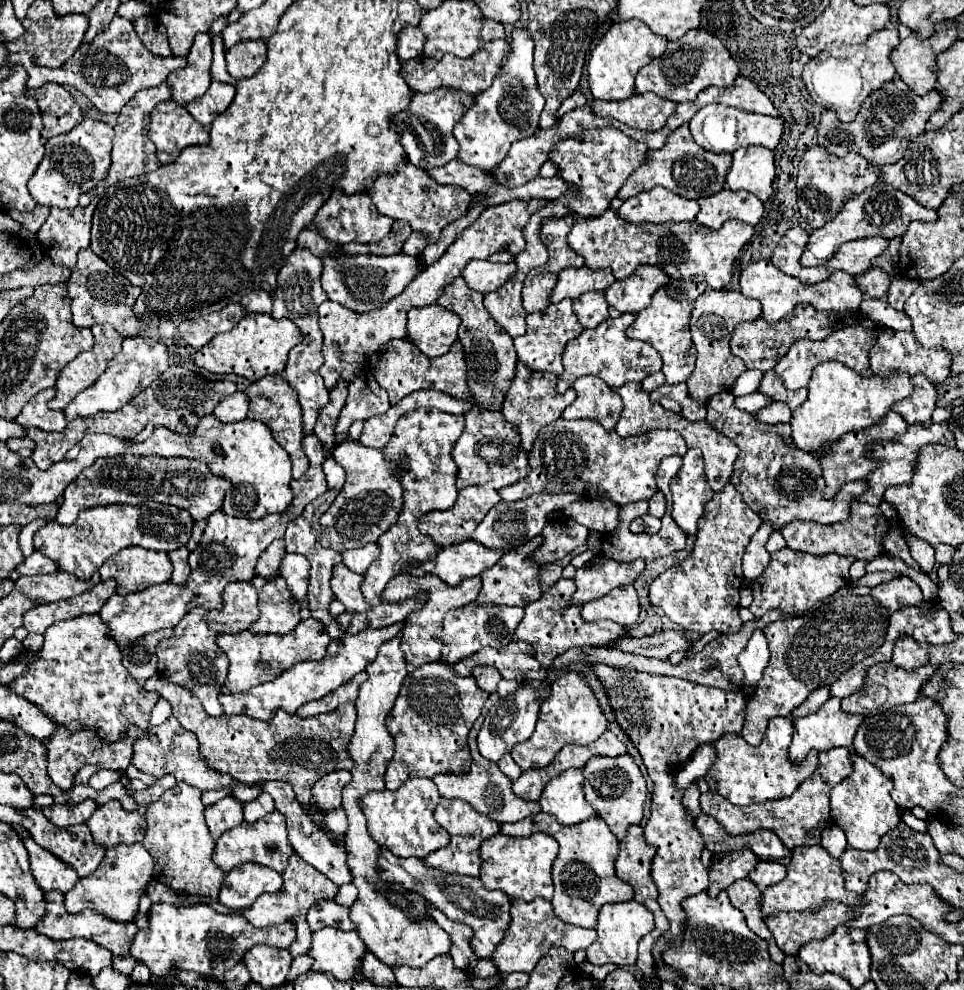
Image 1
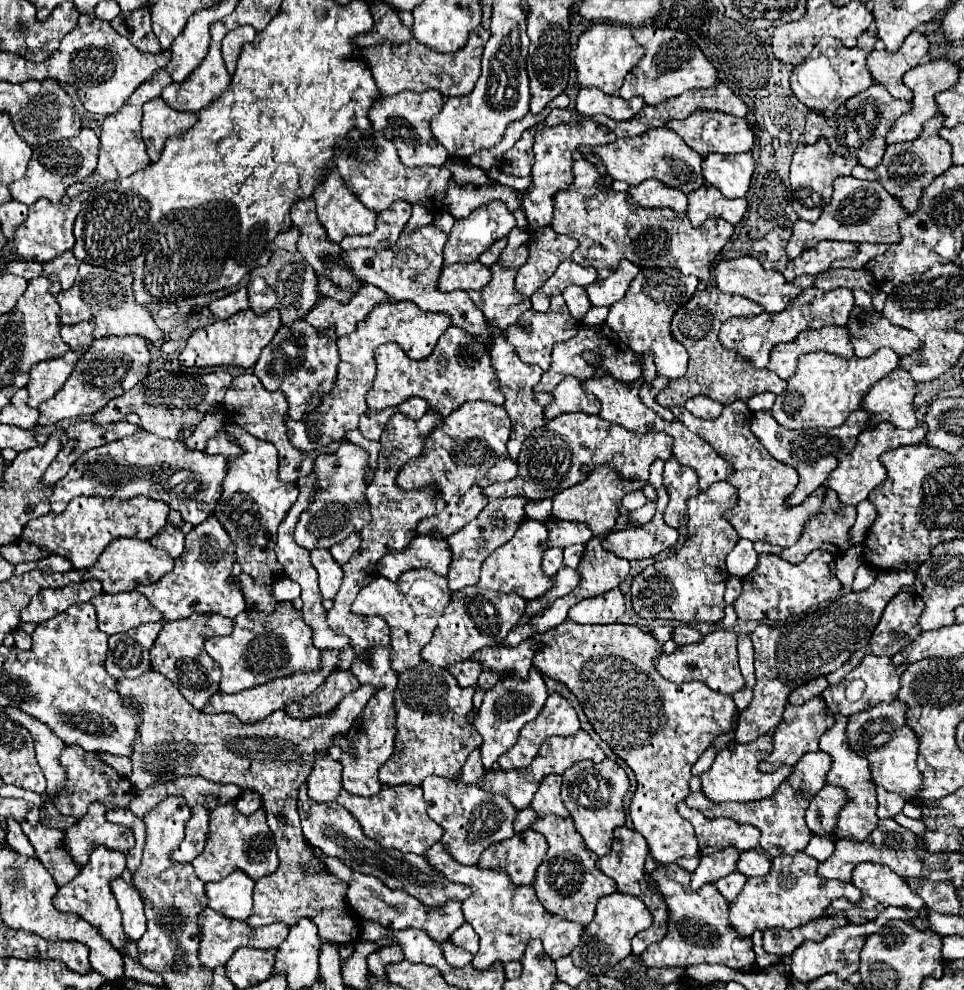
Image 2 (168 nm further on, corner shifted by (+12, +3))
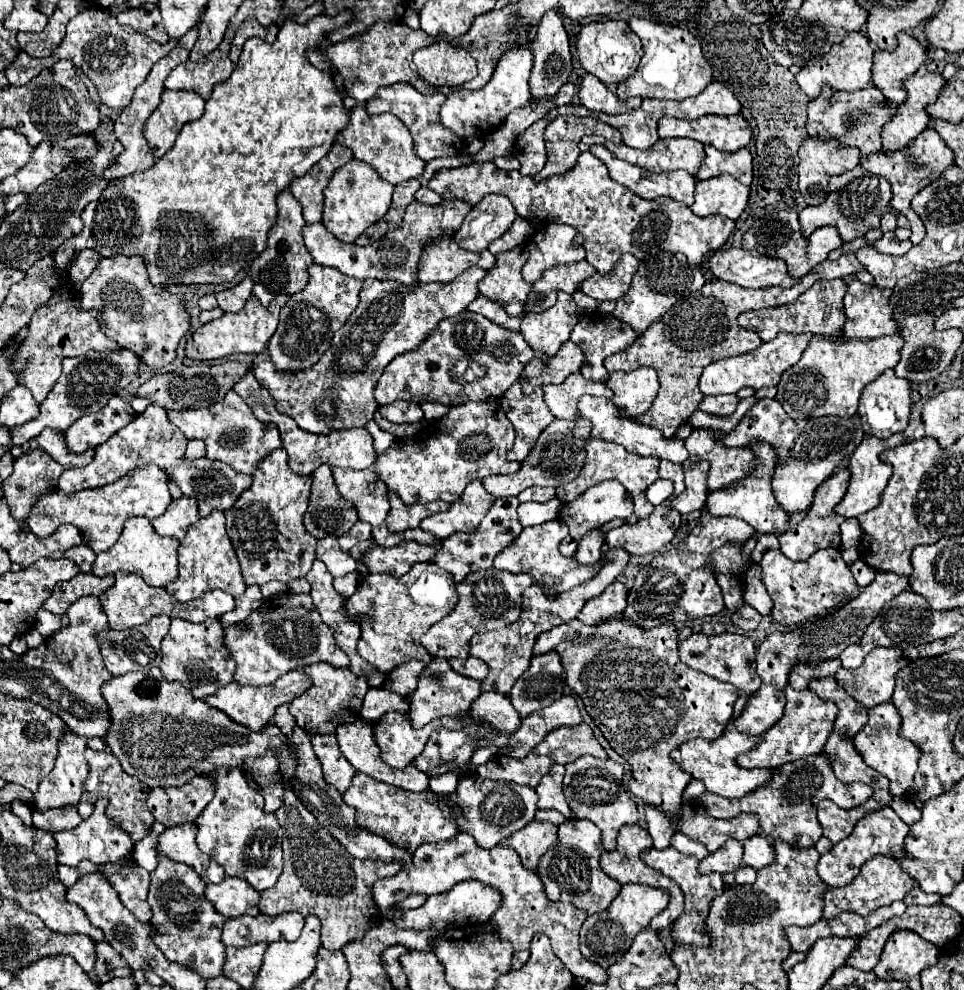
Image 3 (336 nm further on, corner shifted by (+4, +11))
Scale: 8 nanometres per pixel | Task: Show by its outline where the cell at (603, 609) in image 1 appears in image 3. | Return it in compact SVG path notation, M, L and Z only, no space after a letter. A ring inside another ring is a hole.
M614 580L600 596L586 602L578 620L584 624L600 624L610 618L618 618L626 608L628 590L620 580Z

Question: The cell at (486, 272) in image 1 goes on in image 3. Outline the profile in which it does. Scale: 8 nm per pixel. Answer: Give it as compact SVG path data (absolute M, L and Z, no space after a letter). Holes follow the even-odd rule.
M444 234L442 240L436 240L424 246L424 254L420 256L418 282L448 284L470 266L492 270L494 264L496 260L490 250L482 250L482 252L462 250L454 242L452 234Z

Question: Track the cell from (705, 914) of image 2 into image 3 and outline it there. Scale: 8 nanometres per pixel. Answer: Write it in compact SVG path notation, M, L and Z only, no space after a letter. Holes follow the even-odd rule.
M654 846L652 848L646 848L640 858L660 870L664 876L668 876L670 880L678 882L678 886L682 888L684 892L684 912L680 914L680 918L674 922L674 942L676 944L696 944L696 946L702 946L702 944L710 944L710 938L706 936L706 932L702 930L704 926L704 920L708 916L708 910L710 910L710 902L720 896L720 892L724 892L724 882L722 882L722 876L720 874L700 874L698 872L698 858L696 856L690 856L690 854L682 854L678 850L674 850L672 846L664 848L664 850L656 850Z

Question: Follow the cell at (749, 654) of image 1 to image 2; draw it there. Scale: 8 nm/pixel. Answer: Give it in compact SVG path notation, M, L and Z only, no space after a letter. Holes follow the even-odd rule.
M814 550L804 562L788 564L776 554L760 554L756 568L742 578L742 594L734 608L742 622L786 622L790 616L804 614L820 602L838 598L842 584L836 578L836 556L824 550Z

